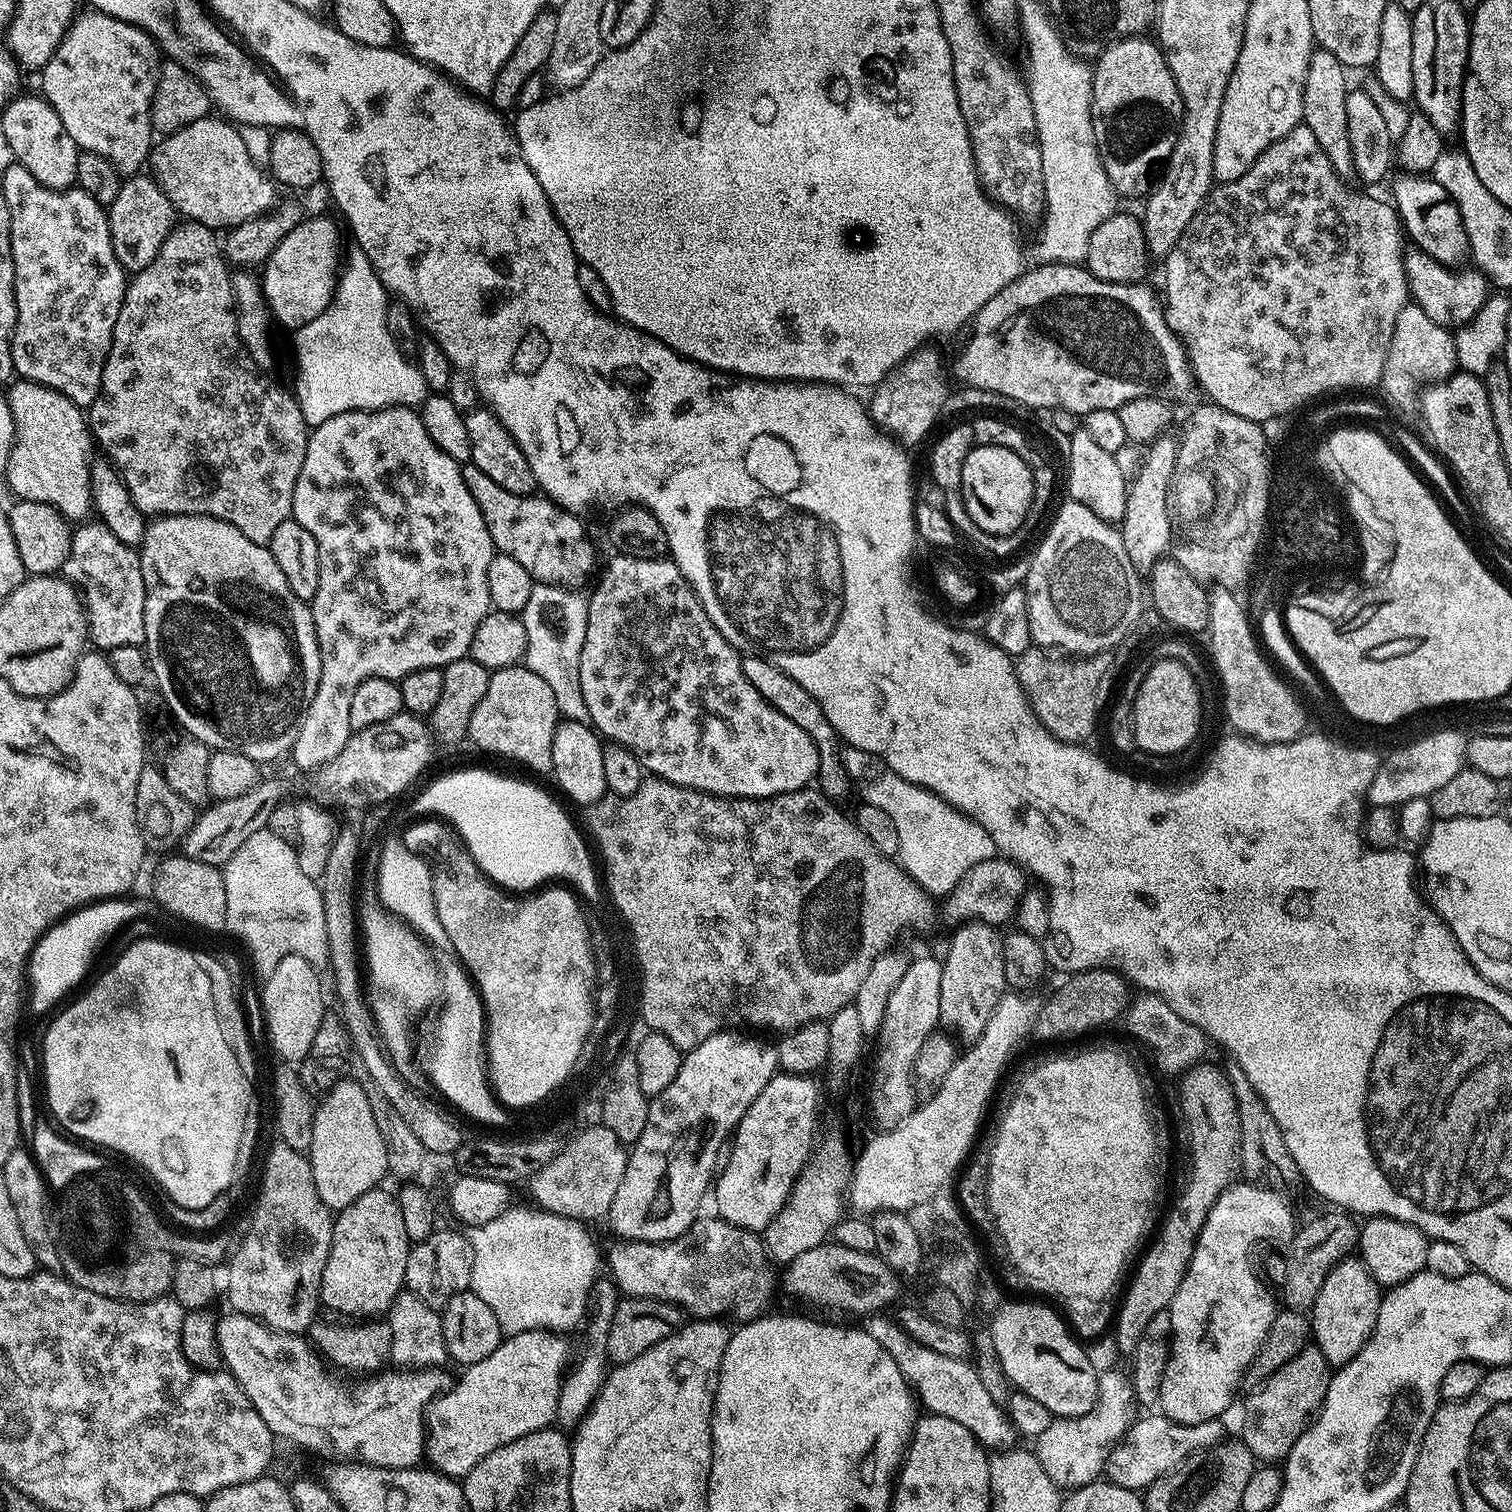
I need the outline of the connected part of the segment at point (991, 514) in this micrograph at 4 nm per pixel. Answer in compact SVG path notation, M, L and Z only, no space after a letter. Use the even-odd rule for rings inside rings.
M976 444L963 463L962 488L966 510L982 530L1006 536L1023 526L1032 502L1032 475L1014 450Z

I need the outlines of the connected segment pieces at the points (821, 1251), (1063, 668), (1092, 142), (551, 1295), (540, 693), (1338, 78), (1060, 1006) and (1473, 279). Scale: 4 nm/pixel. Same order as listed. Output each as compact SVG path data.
M825 1242L786 1264L787 1272L782 1276L782 1282L789 1290L812 1304L825 1304L828 1308L841 1308L844 1312L860 1312L859 1314L876 1314L887 1304L892 1304L900 1296L901 1277L891 1268L885 1260L875 1252L863 1252L862 1250L849 1250L835 1242Z
M1031 646L1018 656L1015 661L1016 677L1032 703L1037 718L1059 740L1069 742L1087 741L1087 736L1096 728L1096 719L1104 708L1104 699L1108 696L1108 687L1112 684L1112 660L1108 652L1095 652L1092 656L1080 656L1079 658L1060 658L1055 660L1055 655L1049 654L1039 646Z
M1036 116L1036 130L1042 154L1045 197L1044 234L1038 244L1039 259L1043 263L1081 263L1087 259L1090 234L1117 211L1118 193L1101 166L1092 121L1085 120L1084 116Z
M513 1206L509 1208L506 1214L502 1214L502 1218L494 1218L494 1222L486 1222L486 1226L467 1229L468 1240L474 1246L474 1274L472 1275L471 1291L476 1292L478 1298L482 1298L482 1302L486 1302L486 1306L490 1306L490 1310L494 1310L494 1318L498 1318L501 1333L513 1336L519 1332L547 1330L553 1334L565 1334L564 1332L570 1331L579 1320L581 1323L586 1316L586 1302L590 1294L590 1286L598 1279L598 1272L596 1272L596 1240L584 1229L587 1227L581 1221L571 1220L553 1212L537 1210L535 1207L532 1208Z
M527 666L495 669L489 675L486 694L474 706L467 739L473 740L484 752L517 760L536 772L551 773L554 730L562 717L554 693L543 678L538 678Z
M1317 47L1313 51L1308 63L1308 73L1304 79L1306 95L1302 121L1310 130L1310 134L1314 134L1314 138L1318 138L1318 146L1322 146L1322 150L1326 150L1326 158L1330 158L1334 170L1345 178L1351 177L1354 172L1354 158L1350 150L1350 134L1346 122L1346 98L1350 91L1347 75L1349 76L1347 71L1337 67L1334 54L1330 54L1321 47Z
M1088 968L1084 972L1074 972L1048 1001L1039 1005L1034 1025L1034 1036L1040 1040L1064 1040L1067 1036L1080 1036L1091 1028L1100 1028L1111 1020L1119 1021L1130 1003L1130 985L1119 972L1111 968Z
M1409 247L1404 253L1404 269L1408 279L1408 295L1432 321L1438 322L1438 326L1455 330L1462 327L1486 302L1490 295L1490 284L1485 275L1479 270L1453 270L1445 268L1430 254L1423 252L1421 248Z

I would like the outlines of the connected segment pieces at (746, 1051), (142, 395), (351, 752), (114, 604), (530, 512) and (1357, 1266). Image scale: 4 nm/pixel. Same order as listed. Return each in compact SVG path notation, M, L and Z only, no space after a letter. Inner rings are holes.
M721 1030L715 1032L710 1038L706 1038L706 1042L702 1042L696 1048L689 1048L683 1053L680 1061L680 1069L678 1074L674 1074L674 1082L670 1082L670 1086L666 1086L666 1090L662 1090L657 1096L651 1097L648 1106L648 1121L646 1122L646 1130L642 1130L640 1137L636 1139L636 1143L631 1145L628 1152L628 1161L626 1162L626 1170L622 1174L622 1182L618 1182L618 1194L614 1194L614 1202L610 1202L610 1210L606 1217L607 1223L612 1223L614 1231L620 1235L619 1239L624 1242L634 1240L649 1240L652 1244L660 1244L664 1240L673 1240L682 1234L686 1234L686 1230L690 1230L690 1226L701 1215L700 1203L704 1200L704 1195L709 1195L710 1185L714 1180L714 1173L718 1168L718 1160L716 1164L716 1155L720 1152L720 1143L727 1141L729 1137L735 1133L736 1125L740 1123L742 1117L746 1114L746 1110L750 1110L750 1106L758 1098L758 1094L762 1094L762 1090L772 1077L778 1072L778 1052L775 1047L772 1048L768 1044L763 1044L760 1040L755 1040L755 1035L741 1034L736 1030Z
M177 223L162 242L154 262L150 262L150 266L135 273L127 281L122 310L118 314L118 322L114 322L112 345L102 374L100 393L91 408L87 409L86 419L95 443L99 447L100 444L104 447L105 454L109 456L105 457L120 473L134 506L144 513L145 517L213 516L230 522L230 526L238 526L238 530L242 530L242 534L246 534L250 542L268 546L274 538L274 530L278 530L278 526L282 526L282 522L291 517L294 486L298 482L298 474L302 474L302 462L306 458L310 429L296 396L291 391L279 392L274 385L268 384L269 377L262 374L252 360L246 358L246 349L240 342L240 333L236 331L236 296L232 293L233 273L222 251L221 241L218 236L216 240L216 236L217 233L204 224Z
M399 712L394 718L386 718L386 722L378 722L378 726L366 726L353 731L342 750L334 758L315 769L312 788L316 791L315 799L325 805L337 804L340 808L359 808L365 810L374 804L387 804L394 801L395 796L400 796L416 780L416 775L432 760L433 737L430 728L421 717L412 715L411 712Z
M101 522L88 523L81 523L73 531L72 549L62 572L82 593L91 643L100 650L127 644L143 645L144 579L139 551L119 541Z
M470 462L463 465L462 471L466 490L470 490L474 502L478 502L478 510L482 510L482 518L488 523L493 549L499 555L514 558L514 562L519 562L537 585L559 586L569 590L583 589L588 575L592 571L593 573L597 571L596 552L592 549L587 534L584 533L584 524L580 521L583 519L577 513L567 512L565 508L540 494L530 496L510 494L510 490L502 490L502 486L498 486L487 474L482 474L478 466Z
M1347 1258L1330 1270L1310 1307L1311 1339L1329 1366L1350 1362L1362 1350L1376 1325L1381 1299L1381 1285L1359 1259Z

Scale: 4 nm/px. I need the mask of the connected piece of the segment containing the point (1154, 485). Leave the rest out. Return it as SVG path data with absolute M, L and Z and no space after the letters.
M1161 438L1147 449L1148 458L1136 477L1131 477L1128 485L1126 514L1118 531L1134 562L1136 571L1141 574L1151 573L1152 568L1169 555L1171 549L1171 526L1167 516L1167 491L1170 488L1171 475L1174 473L1177 441Z

